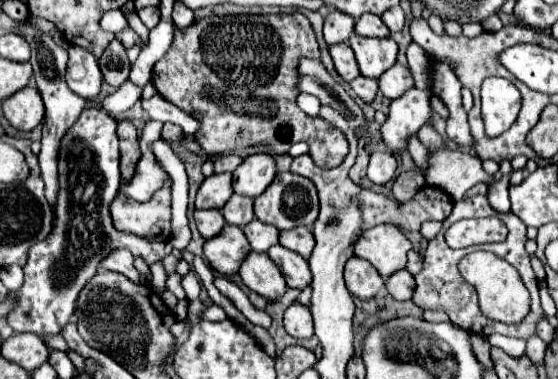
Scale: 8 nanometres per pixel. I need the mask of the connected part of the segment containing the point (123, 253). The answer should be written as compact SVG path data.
M113 250L103 262L101 266L105 270L111 270L111 272L119 272L123 276L127 276L131 282L139 282L139 274L133 266L133 254L129 250Z

